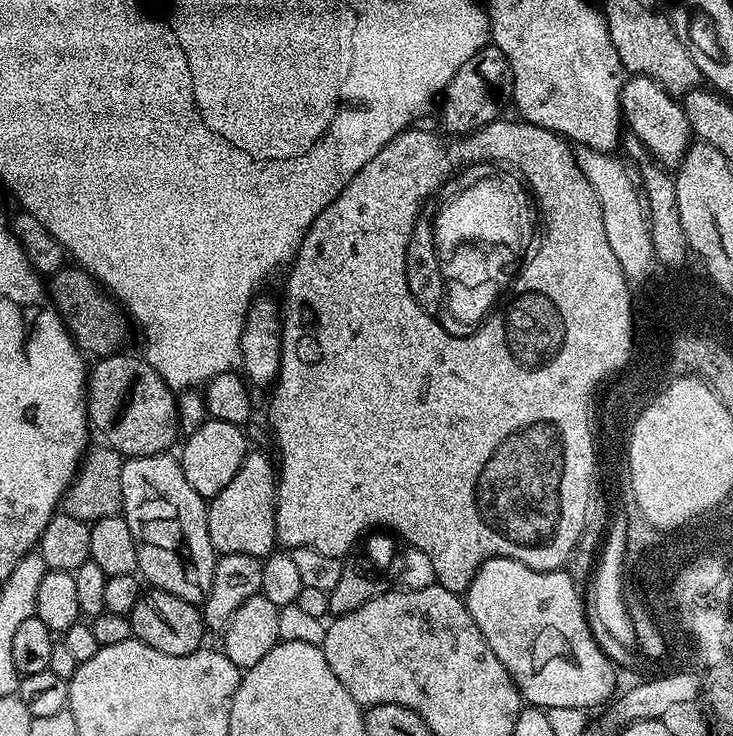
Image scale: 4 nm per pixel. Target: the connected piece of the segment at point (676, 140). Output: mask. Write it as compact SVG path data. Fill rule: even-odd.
M629 75L620 95L620 111L631 135L644 144L644 151L655 163L675 169L682 162L688 145L693 143L692 127L684 113L683 103L665 90L653 76Z

